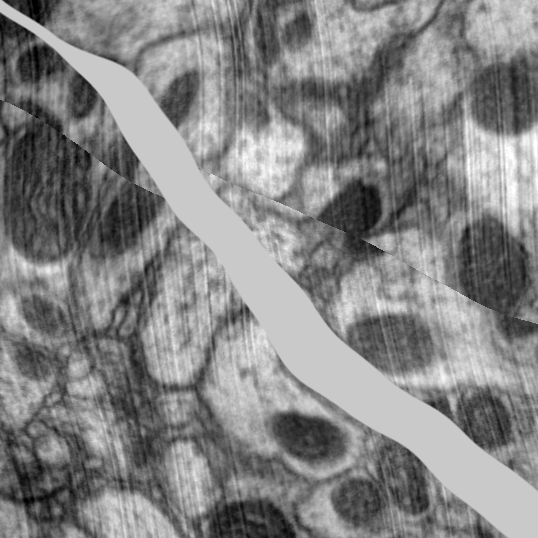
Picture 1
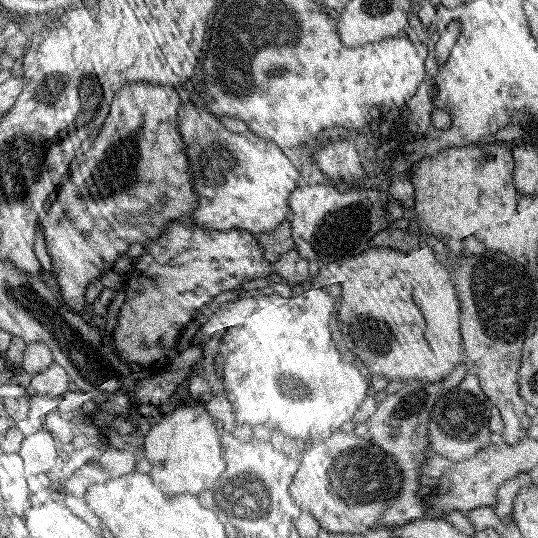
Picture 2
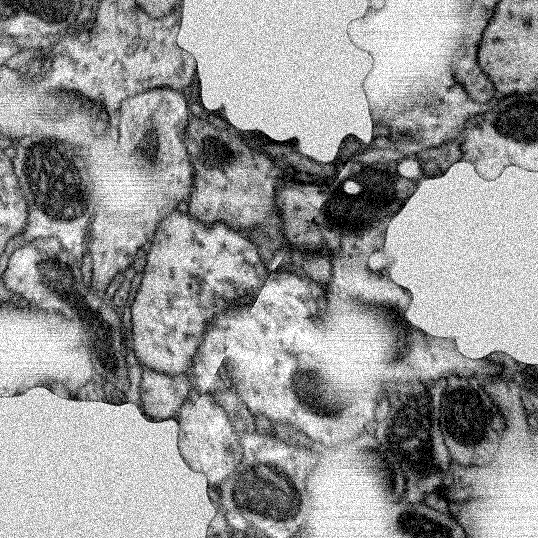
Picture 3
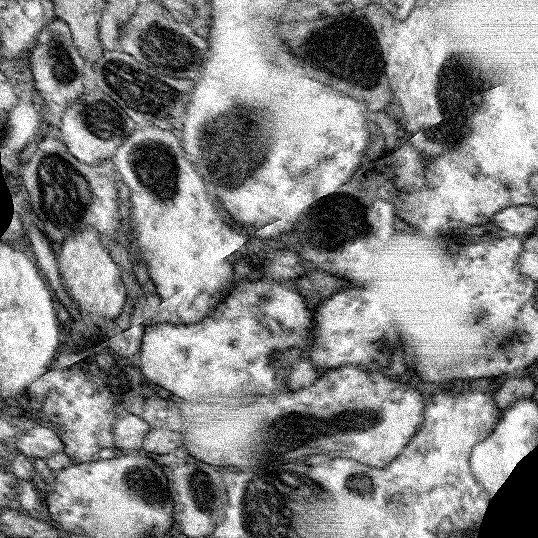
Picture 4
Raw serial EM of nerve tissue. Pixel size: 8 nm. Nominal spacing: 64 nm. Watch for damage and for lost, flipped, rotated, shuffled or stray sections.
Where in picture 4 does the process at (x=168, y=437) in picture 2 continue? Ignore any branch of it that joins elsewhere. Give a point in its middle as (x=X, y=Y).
(x=89, y=272)

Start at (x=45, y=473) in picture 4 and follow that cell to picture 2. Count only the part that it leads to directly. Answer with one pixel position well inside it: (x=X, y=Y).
(x=14, y=436)

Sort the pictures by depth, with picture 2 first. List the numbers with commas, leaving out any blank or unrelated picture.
2, 3, 1, 4

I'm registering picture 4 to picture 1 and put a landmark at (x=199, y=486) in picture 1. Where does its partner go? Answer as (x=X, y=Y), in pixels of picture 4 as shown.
(x=89, y=264)

